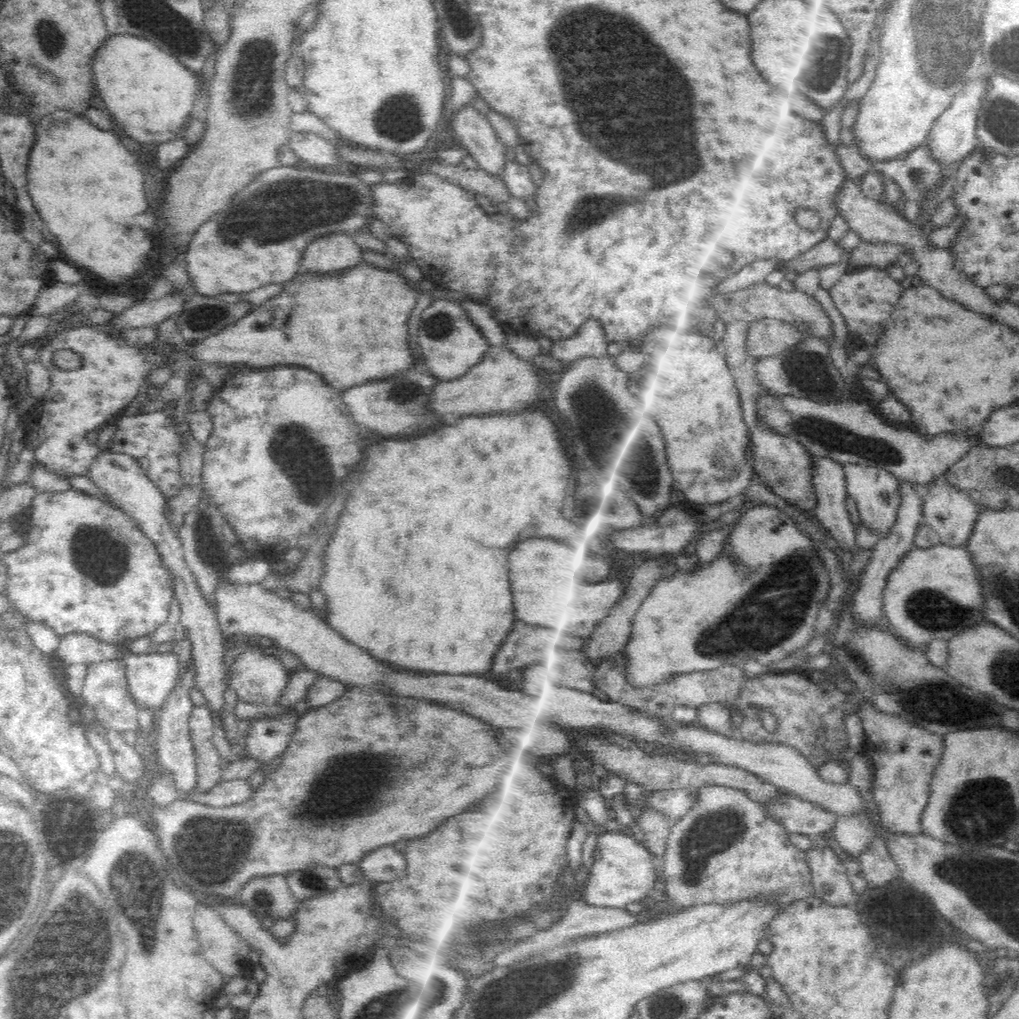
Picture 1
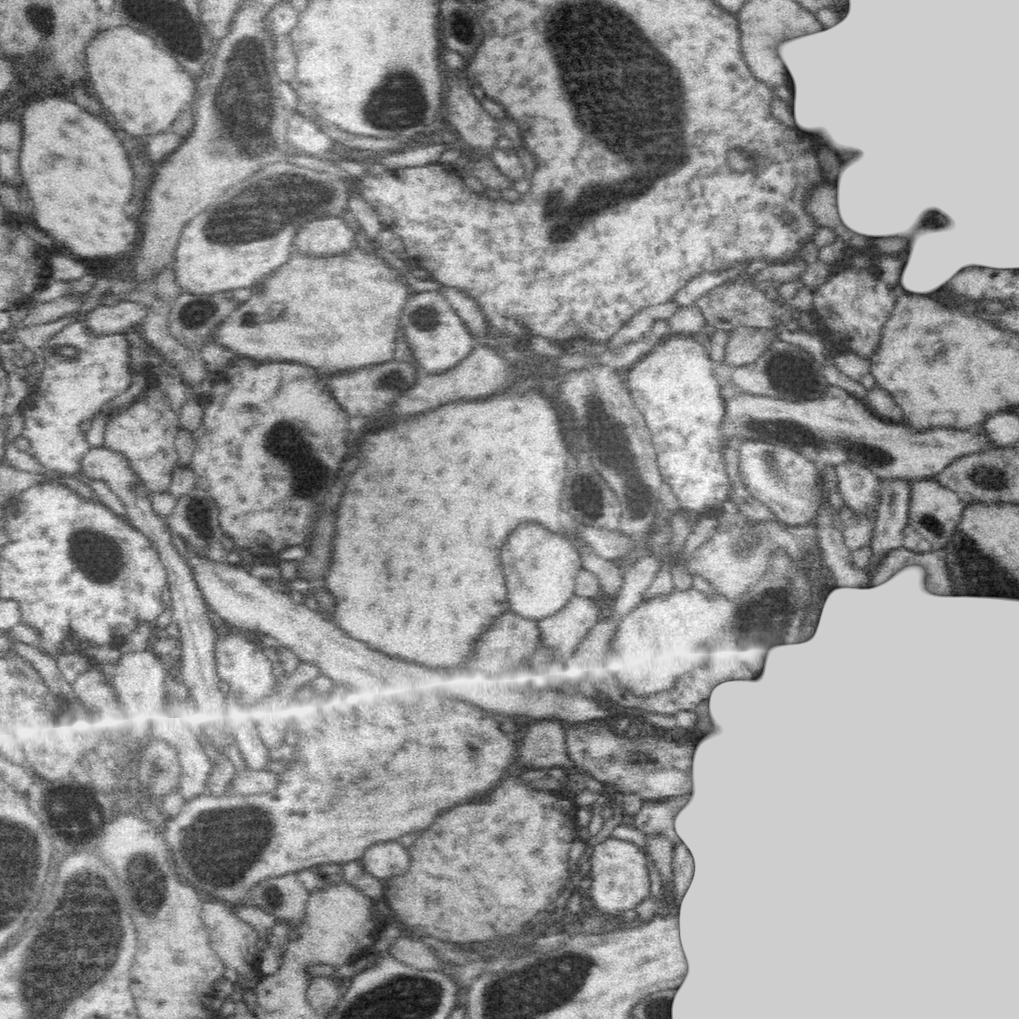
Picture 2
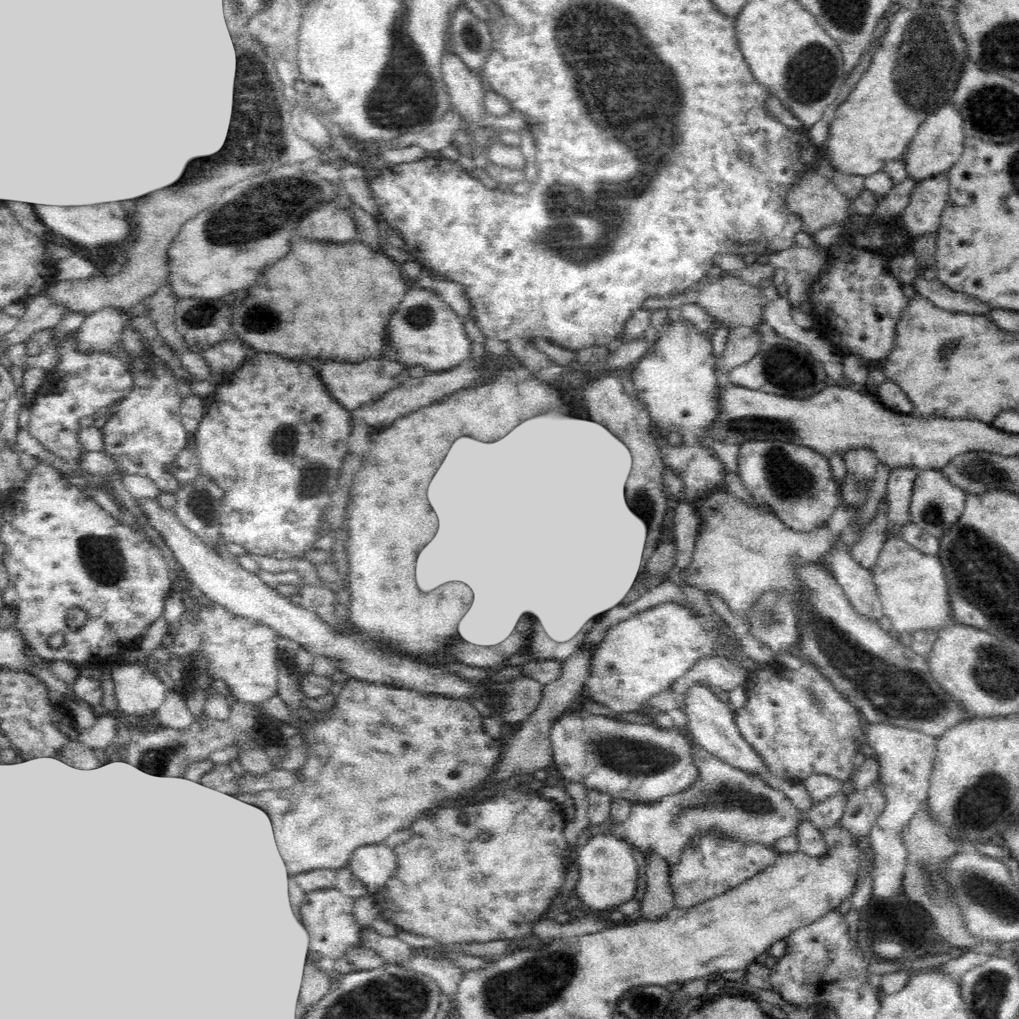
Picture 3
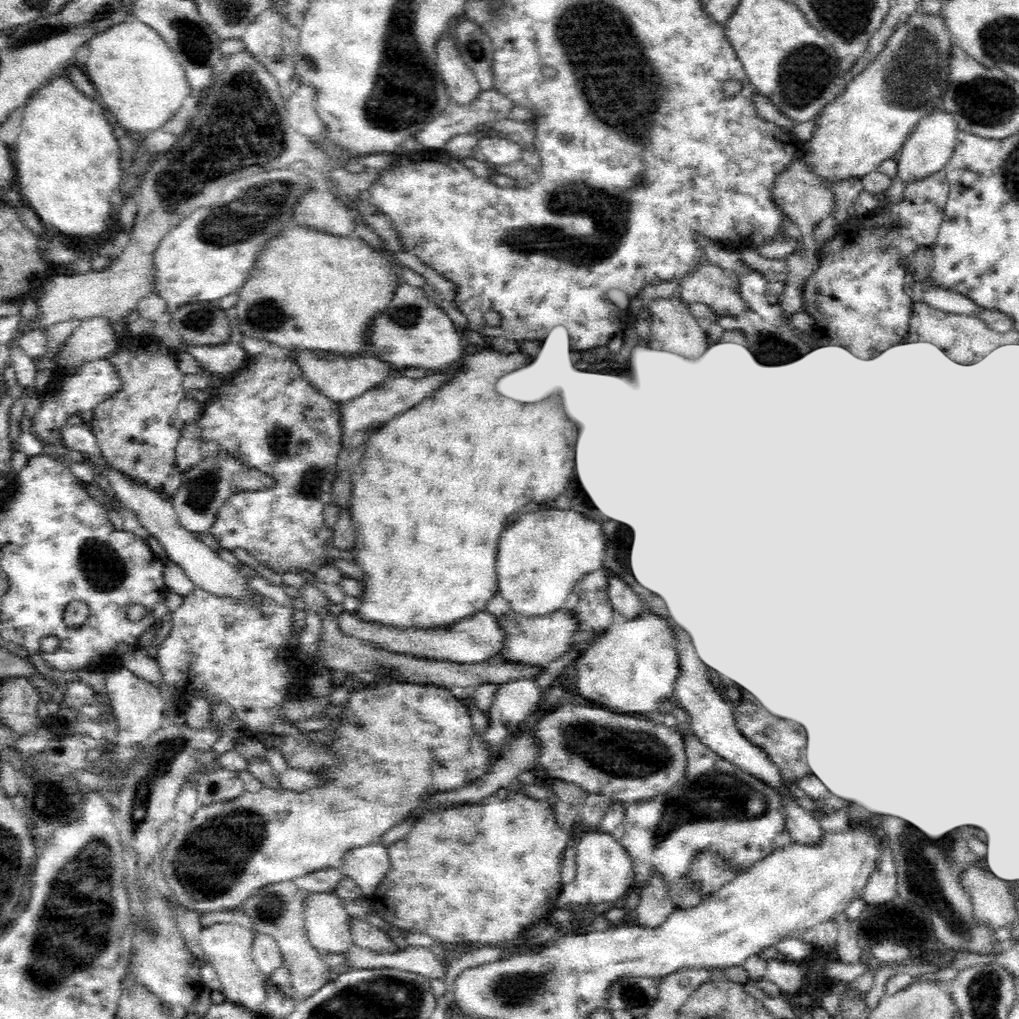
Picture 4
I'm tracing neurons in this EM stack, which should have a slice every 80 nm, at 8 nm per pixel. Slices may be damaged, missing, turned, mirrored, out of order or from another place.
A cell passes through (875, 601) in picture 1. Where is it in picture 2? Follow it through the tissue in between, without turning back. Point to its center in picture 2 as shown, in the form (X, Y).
(894, 515)

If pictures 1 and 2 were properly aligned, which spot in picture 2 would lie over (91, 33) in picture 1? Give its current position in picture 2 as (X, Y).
(88, 27)

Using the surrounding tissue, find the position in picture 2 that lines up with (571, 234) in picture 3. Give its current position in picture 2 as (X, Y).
(565, 235)

